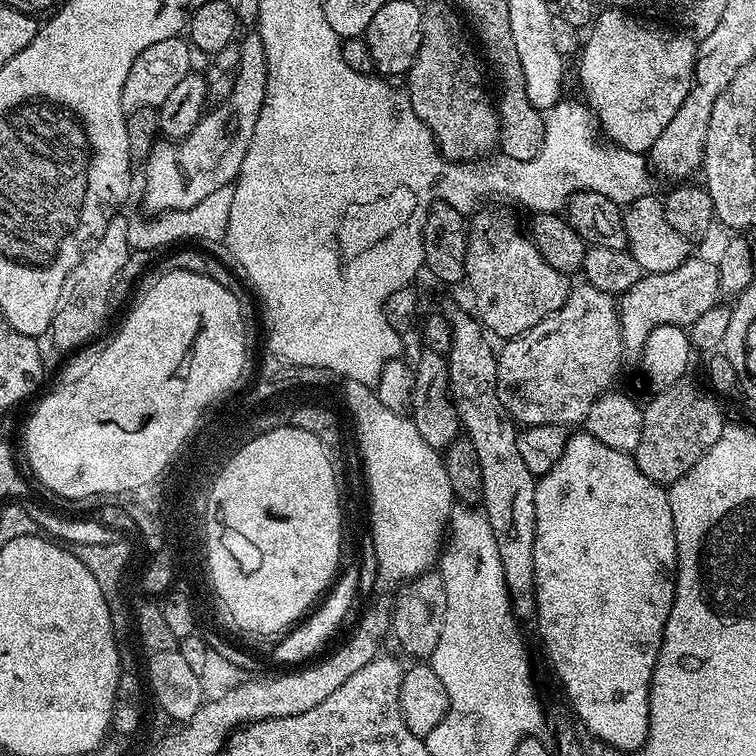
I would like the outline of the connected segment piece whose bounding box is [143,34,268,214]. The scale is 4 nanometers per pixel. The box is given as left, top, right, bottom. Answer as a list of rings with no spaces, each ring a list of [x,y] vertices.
[[[259,35],[243,37],[240,40],[240,66],[235,73],[236,88],[230,90],[230,98],[226,102],[209,107],[205,115],[194,126],[188,137],[179,142],[157,142],[153,144],[144,168],[144,204],[149,213],[159,214],[166,211],[186,210],[197,206],[204,198],[209,197],[219,187],[226,187],[235,181],[242,166],[242,158],[246,158],[246,150],[250,150],[250,138],[254,138],[254,126],[258,122],[258,114],[262,114],[262,102],[266,98],[266,50],[262,46]]]

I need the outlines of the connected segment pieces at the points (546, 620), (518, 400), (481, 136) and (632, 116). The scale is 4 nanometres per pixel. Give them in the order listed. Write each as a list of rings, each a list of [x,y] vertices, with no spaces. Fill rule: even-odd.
[[[576,430],[571,433],[566,442],[566,450],[562,454],[562,458],[558,458],[558,462],[554,462],[551,470],[545,476],[539,477],[536,482],[536,493],[534,494],[534,506],[536,507],[536,529],[534,530],[534,578],[536,579],[536,614],[534,624],[540,627],[540,640],[544,643],[544,652],[548,655],[548,660],[552,663],[552,668],[556,671],[556,676],[560,679],[560,684],[564,687],[564,692],[568,695],[568,700],[572,703],[572,708],[576,711],[576,716],[582,723],[588,727],[588,732],[592,736],[597,736],[604,744],[609,744],[612,748],[621,748],[624,754],[631,754],[636,748],[644,745],[644,739],[648,737],[648,692],[652,689],[652,675],[654,674],[654,666],[656,659],[660,653],[660,643],[664,637],[664,627],[666,626],[666,618],[670,618],[670,610],[674,602],[674,594],[676,593],[676,531],[674,530],[674,518],[670,510],[670,502],[668,501],[668,488],[663,484],[655,484],[650,478],[646,478],[646,474],[642,474],[642,470],[638,470],[635,455],[623,452],[622,450],[614,450],[610,446],[606,446],[602,442],[598,442],[598,438],[594,438],[587,430]]]
[[[583,282],[577,284],[558,311],[521,336],[503,341],[504,349],[499,349],[498,398],[517,425],[583,425],[596,397],[613,387],[620,356],[625,355],[617,297]]]
[[[432,4],[422,11],[421,45],[406,77],[406,95],[414,114],[418,114],[431,130],[436,145],[447,160],[476,162],[487,157],[491,148],[497,147],[500,114],[493,93],[491,96],[484,85],[485,69],[466,31],[465,21],[461,13],[448,4]]]
[[[611,6],[605,8],[605,12],[602,13],[601,16],[599,13],[599,15],[593,19],[590,25],[590,31],[587,33],[589,36],[586,36],[582,47],[578,52],[578,61],[580,60],[580,88],[584,91],[585,96],[583,96],[583,99],[586,101],[591,115],[595,117],[595,119],[596,116],[600,119],[600,124],[598,123],[599,131],[603,133],[603,135],[607,137],[607,139],[611,141],[615,147],[625,148],[631,152],[647,153],[654,146],[654,142],[658,142],[658,134],[662,134],[662,130],[666,130],[666,126],[669,124],[670,118],[674,118],[674,114],[678,114],[678,106],[682,106],[682,98],[686,98],[686,94],[692,89],[692,71],[694,70],[694,62],[696,61],[696,50],[698,44],[697,41],[689,35],[689,33],[683,30],[677,30],[672,26],[663,28],[662,25],[655,24],[655,22],[660,23],[655,19],[640,18],[644,20],[635,20],[635,18],[632,17],[635,15],[633,15],[631,11],[623,8],[613,8]]]

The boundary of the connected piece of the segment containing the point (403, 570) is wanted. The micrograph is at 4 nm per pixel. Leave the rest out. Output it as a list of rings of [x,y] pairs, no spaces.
[[[344,380],[343,388],[368,479],[368,504],[372,507],[370,543],[377,559],[377,574],[383,583],[400,586],[429,571],[440,559],[448,517],[454,507],[444,457],[423,440],[414,421],[403,411],[384,406],[369,385]]]

